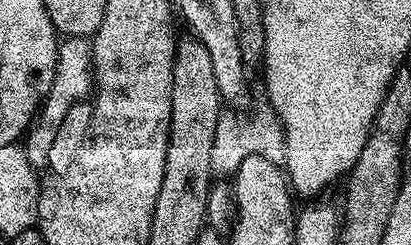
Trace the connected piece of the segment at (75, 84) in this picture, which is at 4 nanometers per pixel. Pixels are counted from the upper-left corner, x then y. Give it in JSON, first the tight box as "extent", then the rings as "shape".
{"extent":[24,36,92,170],"shape":[[[71,36],[63,39],[58,46],[58,57],[56,58],[56,74],[52,78],[50,93],[42,102],[42,107],[34,121],[30,125],[25,137],[24,147],[27,152],[31,166],[37,170],[47,167],[50,151],[54,144],[59,143],[58,131],[66,120],[66,115],[74,108],[77,100],[82,100],[91,95],[92,92],[92,61],[90,50],[92,44],[87,37]]]}

